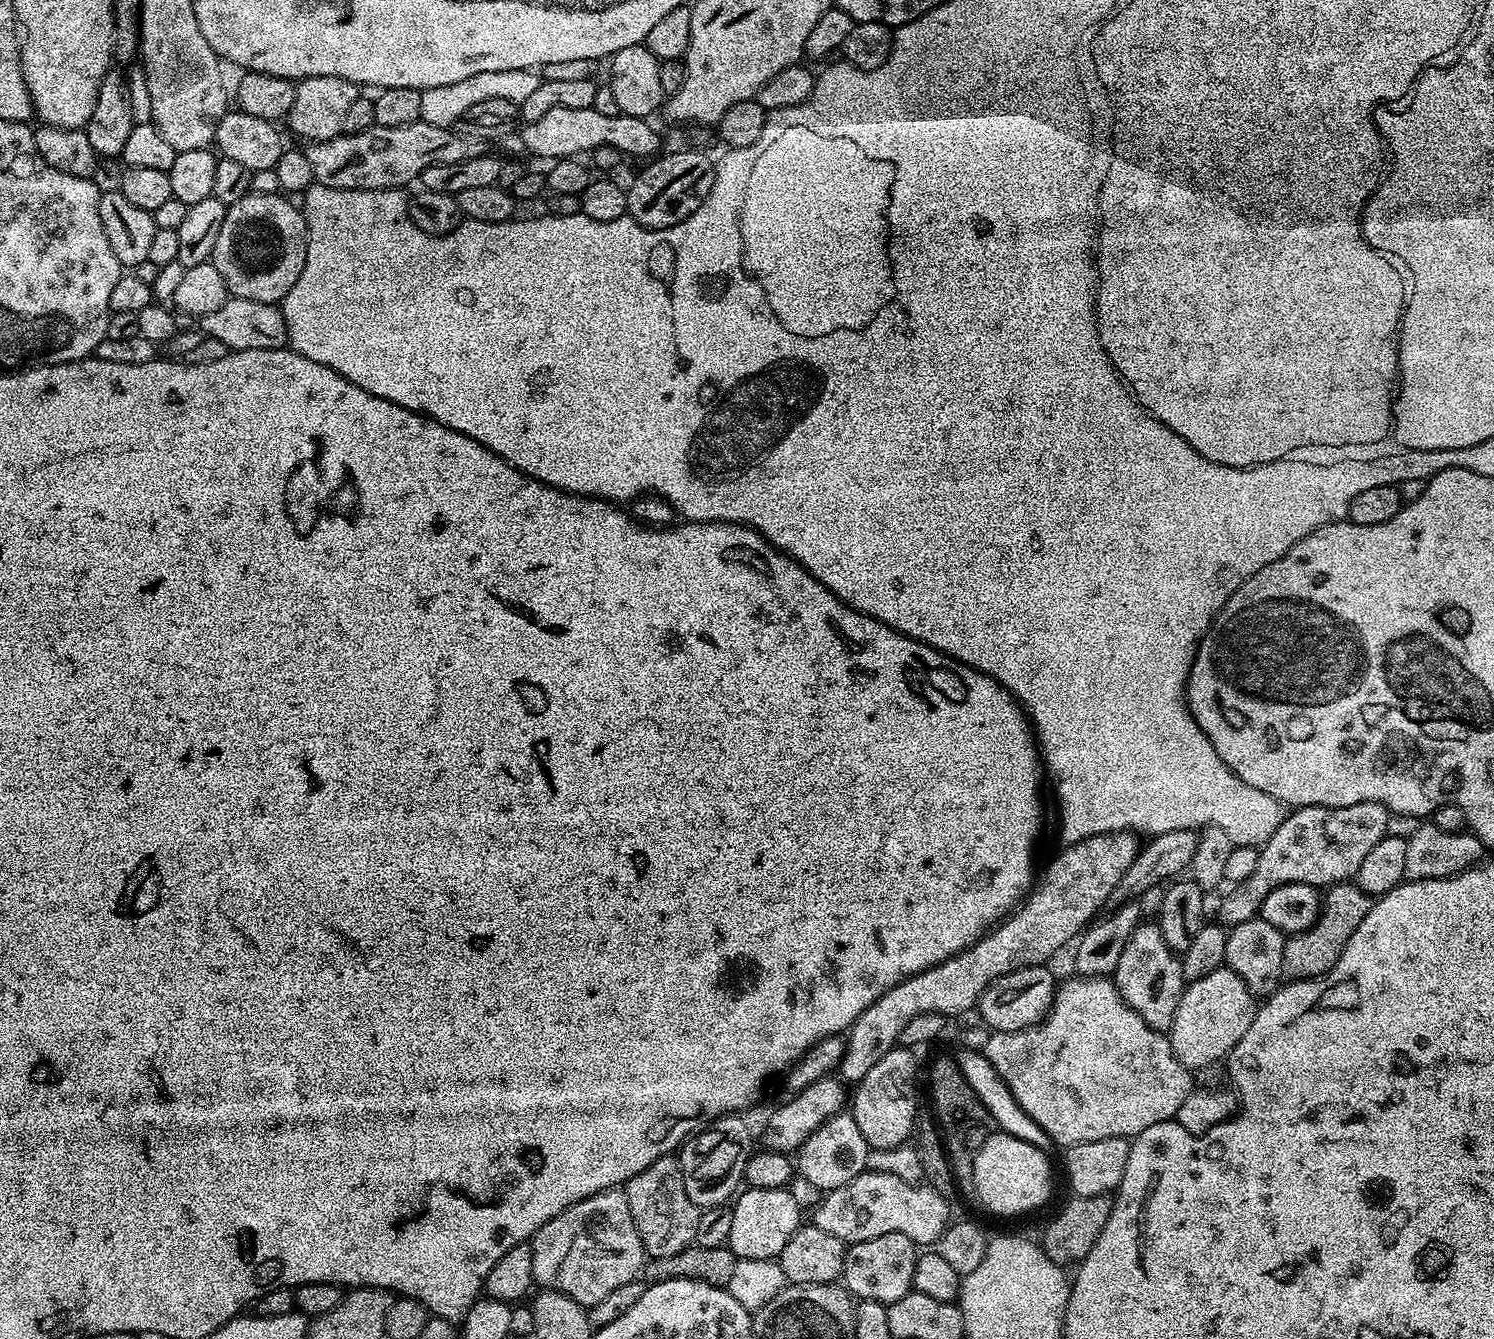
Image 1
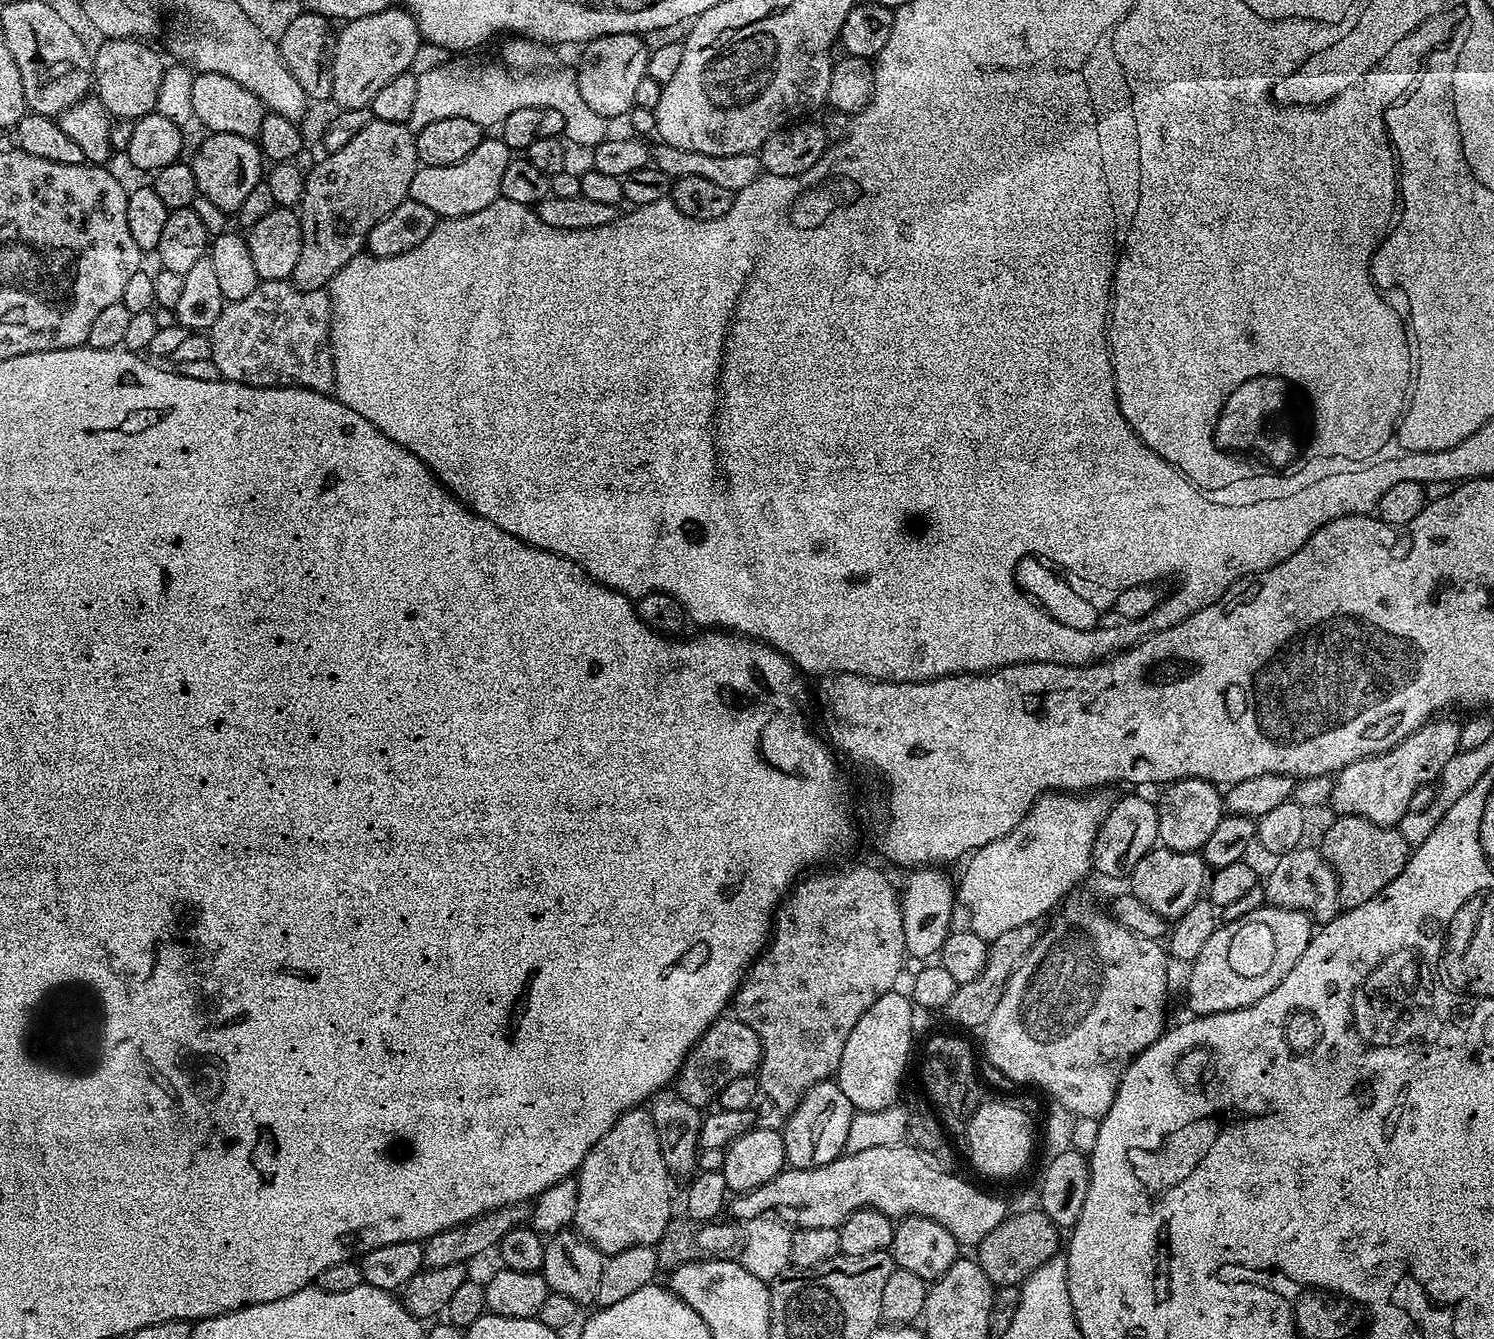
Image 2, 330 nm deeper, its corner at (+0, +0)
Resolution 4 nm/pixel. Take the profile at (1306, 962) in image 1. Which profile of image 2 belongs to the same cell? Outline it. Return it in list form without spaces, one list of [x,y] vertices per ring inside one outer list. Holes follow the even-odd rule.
[[[1337,815],[1335,819],[1324,832],[1322,851],[1324,859],[1336,871],[1341,905],[1345,909],[1357,908],[1370,902],[1370,898],[1374,898],[1383,888],[1390,886],[1398,874],[1402,874],[1410,855],[1410,846],[1406,838],[1402,838],[1399,827],[1383,828],[1364,816]]]

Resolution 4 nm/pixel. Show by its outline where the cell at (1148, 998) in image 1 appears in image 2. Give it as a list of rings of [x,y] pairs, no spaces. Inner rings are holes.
[[[1157,846],[1144,855],[1138,866],[1134,866],[1130,873],[1131,880],[1131,895],[1146,902],[1146,906],[1150,906],[1154,914],[1162,914],[1166,918],[1179,918],[1201,899],[1206,888],[1206,865],[1199,851],[1176,853],[1172,849]]]

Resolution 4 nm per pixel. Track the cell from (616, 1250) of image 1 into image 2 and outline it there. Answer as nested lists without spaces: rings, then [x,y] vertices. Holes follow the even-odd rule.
[[[643,1107],[623,1112],[615,1126],[593,1146],[580,1163],[576,1180],[578,1210],[574,1221],[575,1231],[603,1254],[621,1252],[630,1246],[655,1246],[662,1238],[668,1223],[674,1219],[671,1179],[673,1177],[662,1158],[658,1130],[655,1129],[650,1112]]]

